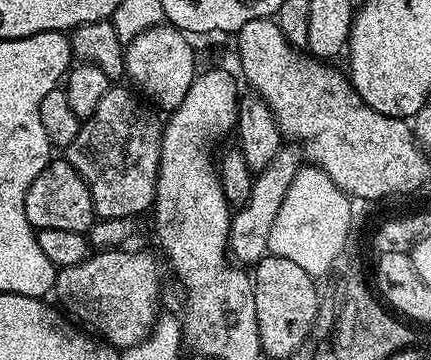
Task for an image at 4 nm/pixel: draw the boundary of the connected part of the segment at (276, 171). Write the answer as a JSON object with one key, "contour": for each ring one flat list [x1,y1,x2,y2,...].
{"contour":[[283,146,280,147,277,158,273,158,273,162,269,162,269,166,252,179,249,198,231,217,227,251,236,265,254,266,262,256,268,255,269,230,273,230,277,210,281,210,281,202,285,202,285,194,289,191,289,182,293,182,300,167,300,149,295,146]]}

